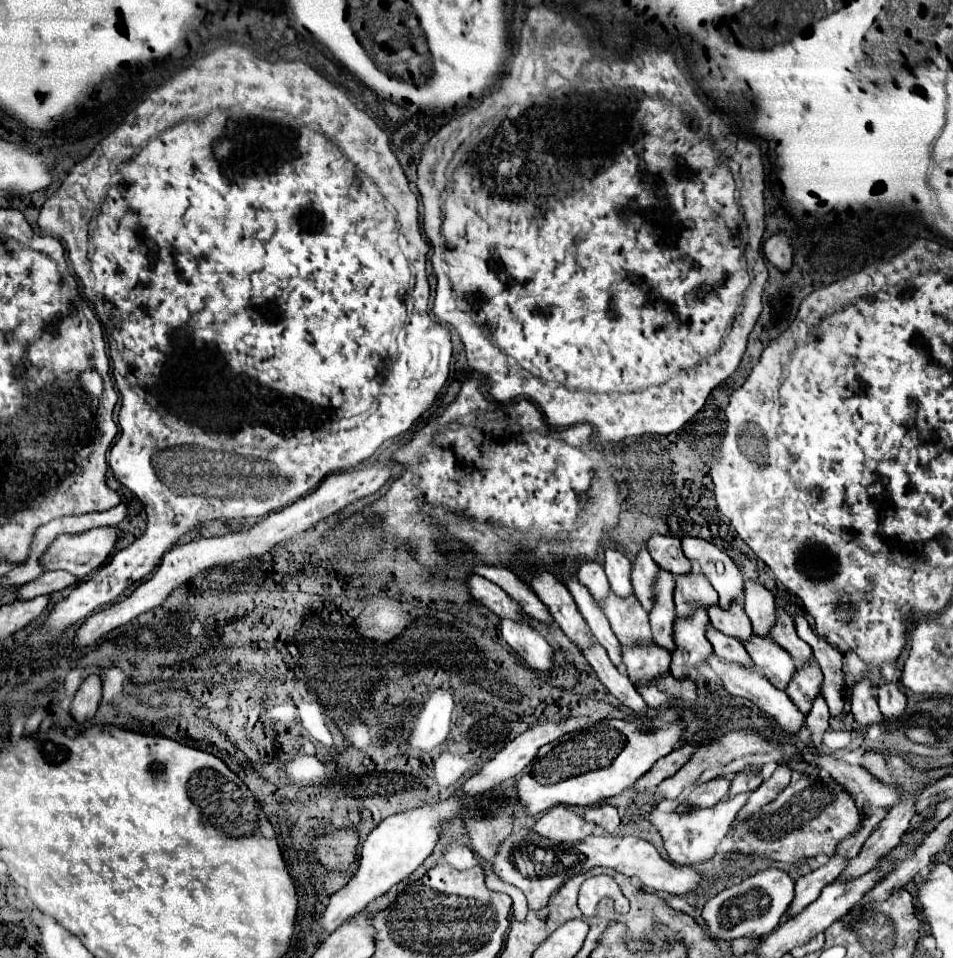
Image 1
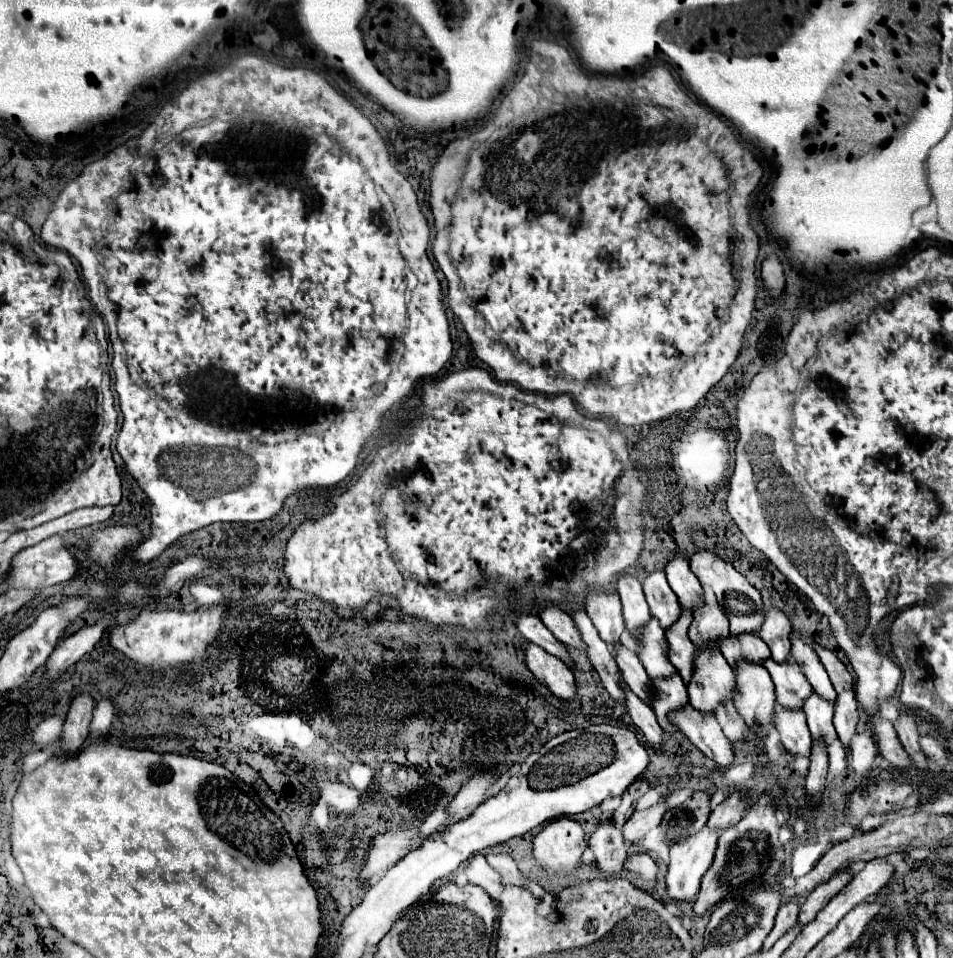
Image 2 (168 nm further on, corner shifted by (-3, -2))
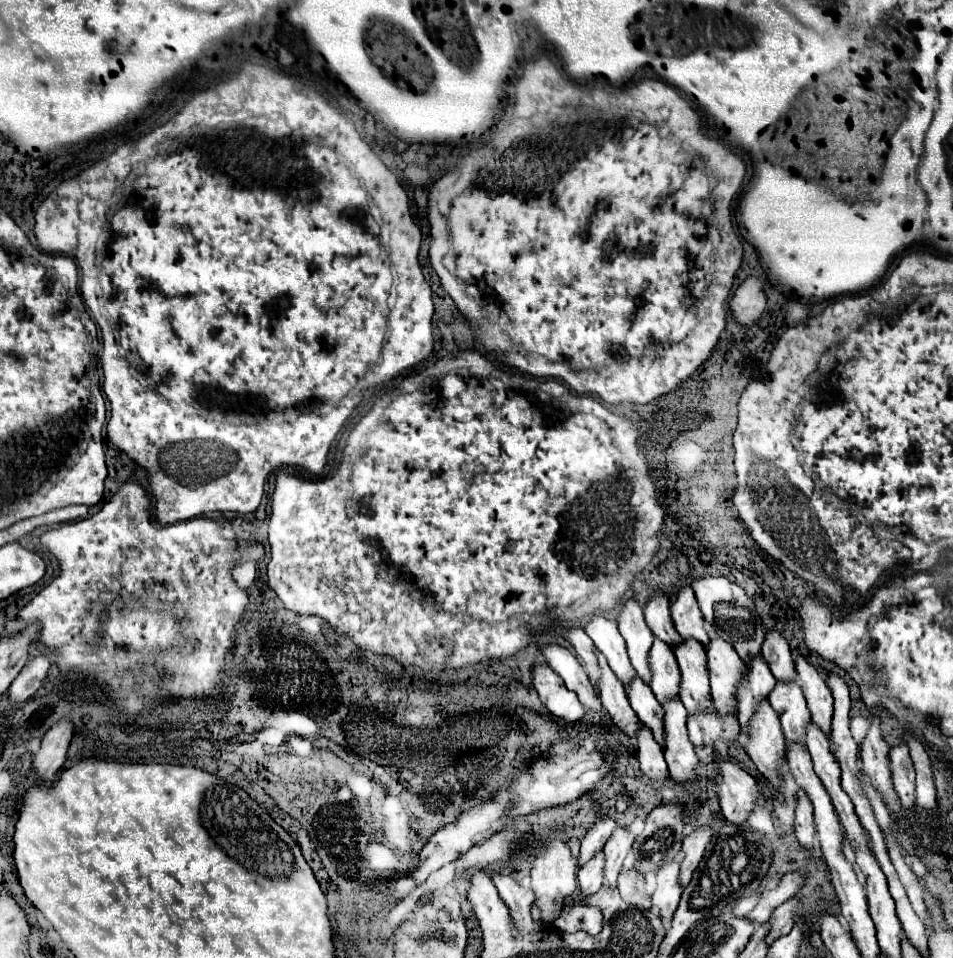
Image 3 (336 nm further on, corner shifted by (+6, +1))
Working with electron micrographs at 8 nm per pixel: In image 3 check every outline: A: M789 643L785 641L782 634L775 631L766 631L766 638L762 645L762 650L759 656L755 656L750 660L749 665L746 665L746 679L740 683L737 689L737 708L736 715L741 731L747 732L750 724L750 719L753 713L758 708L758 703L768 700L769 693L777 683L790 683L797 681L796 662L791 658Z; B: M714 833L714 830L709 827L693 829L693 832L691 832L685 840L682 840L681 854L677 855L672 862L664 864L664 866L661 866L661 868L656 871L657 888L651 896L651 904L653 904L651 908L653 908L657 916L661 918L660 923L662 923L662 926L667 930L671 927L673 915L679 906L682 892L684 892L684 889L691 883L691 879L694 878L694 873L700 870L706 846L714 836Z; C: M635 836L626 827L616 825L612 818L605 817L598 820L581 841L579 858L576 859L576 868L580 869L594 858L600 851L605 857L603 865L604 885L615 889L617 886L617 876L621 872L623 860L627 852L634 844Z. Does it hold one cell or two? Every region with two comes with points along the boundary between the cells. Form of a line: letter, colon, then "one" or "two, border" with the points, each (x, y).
A: two, border (761, 654), (770, 673), (778, 682)
B: two, border (681, 854), (679, 861), (679, 884), (683, 889)
C: two, border (617, 826), (604, 843), (602, 850)

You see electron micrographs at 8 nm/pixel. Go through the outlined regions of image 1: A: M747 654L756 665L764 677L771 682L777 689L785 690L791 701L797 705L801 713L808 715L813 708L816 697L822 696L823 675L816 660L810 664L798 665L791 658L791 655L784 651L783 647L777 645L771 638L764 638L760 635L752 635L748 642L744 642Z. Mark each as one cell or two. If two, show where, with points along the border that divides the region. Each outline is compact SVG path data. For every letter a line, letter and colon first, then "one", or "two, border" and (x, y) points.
A: two, border (799, 665), (792, 678), (785, 690)

